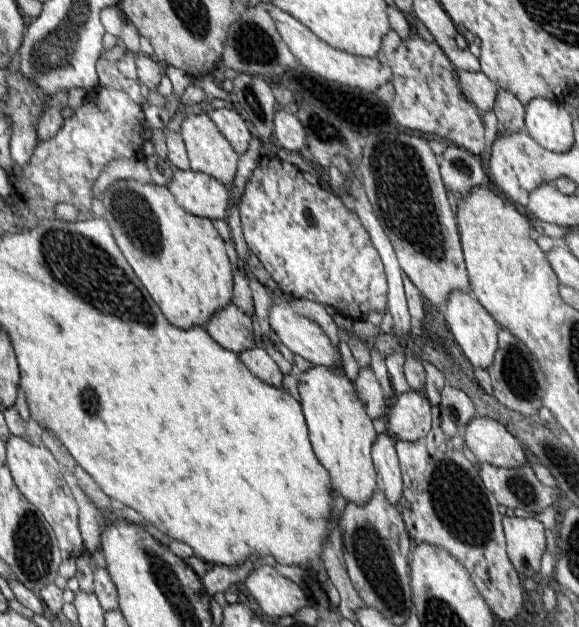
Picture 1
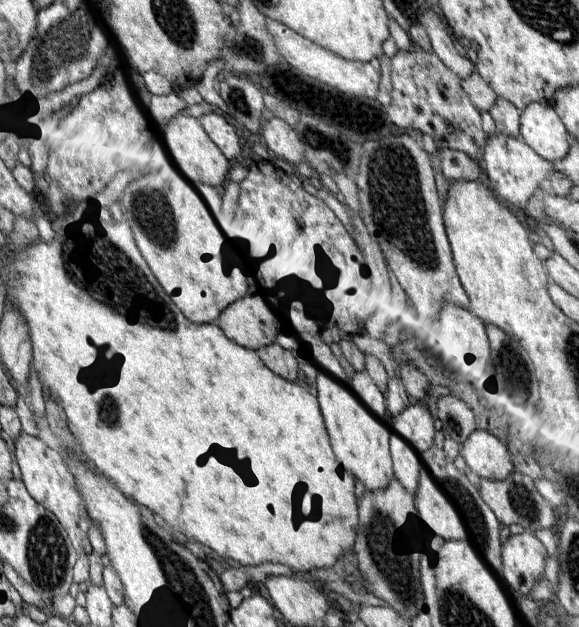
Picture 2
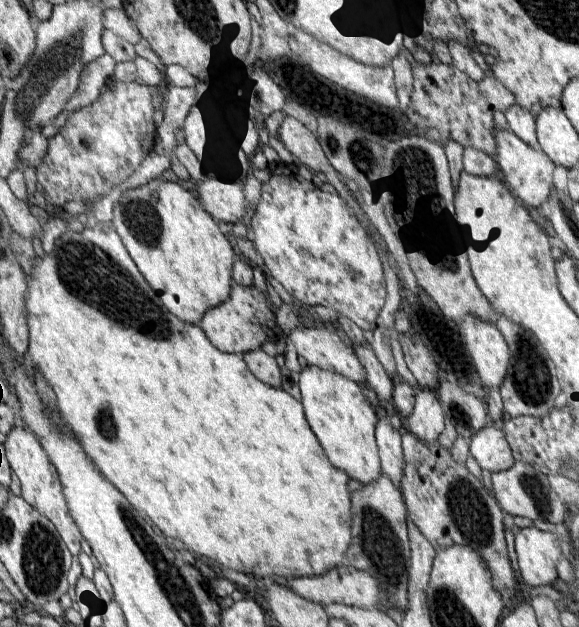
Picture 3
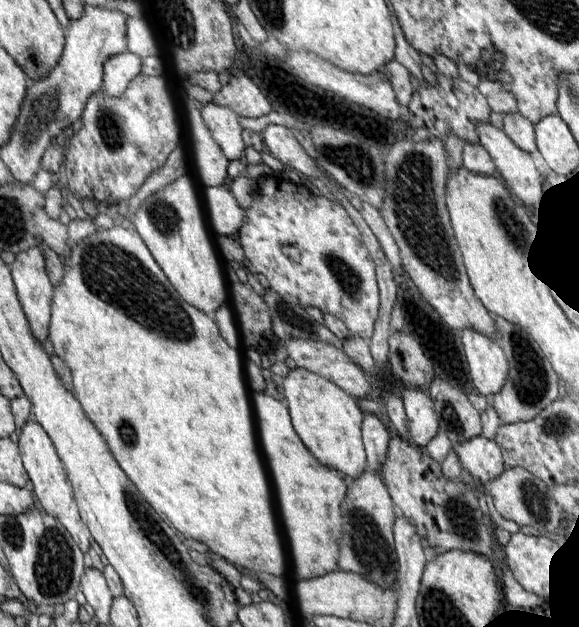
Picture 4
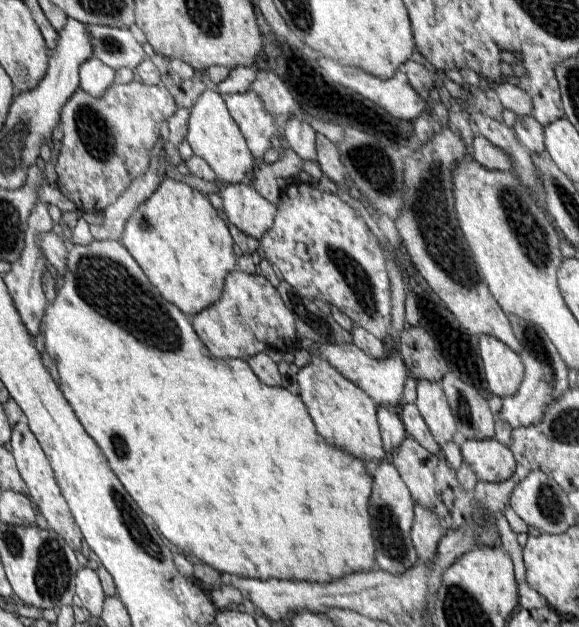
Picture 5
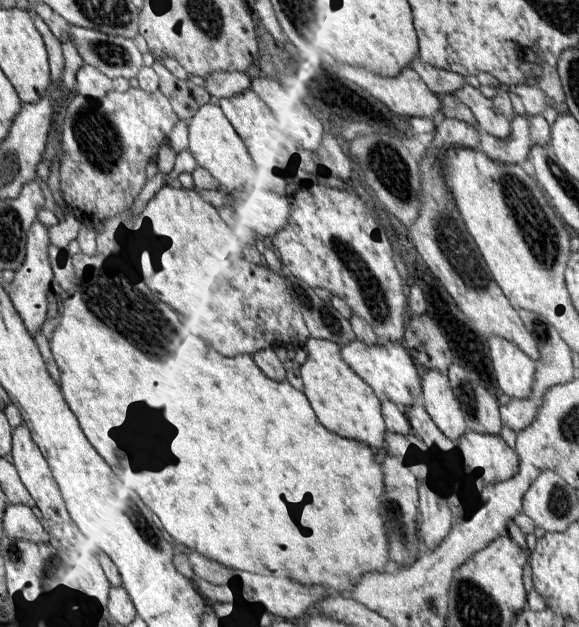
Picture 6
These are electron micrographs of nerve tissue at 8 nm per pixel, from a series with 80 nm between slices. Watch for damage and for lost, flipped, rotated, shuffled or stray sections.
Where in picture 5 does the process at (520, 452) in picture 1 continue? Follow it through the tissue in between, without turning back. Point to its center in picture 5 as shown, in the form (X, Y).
(493, 462)

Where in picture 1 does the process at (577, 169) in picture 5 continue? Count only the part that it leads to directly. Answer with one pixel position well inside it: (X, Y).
(549, 123)

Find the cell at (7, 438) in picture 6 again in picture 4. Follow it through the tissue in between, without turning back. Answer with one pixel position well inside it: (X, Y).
(0, 408)

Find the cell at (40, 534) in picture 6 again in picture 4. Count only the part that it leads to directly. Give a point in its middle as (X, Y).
(11, 500)

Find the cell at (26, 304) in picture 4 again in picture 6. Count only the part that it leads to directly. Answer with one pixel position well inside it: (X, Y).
(30, 291)

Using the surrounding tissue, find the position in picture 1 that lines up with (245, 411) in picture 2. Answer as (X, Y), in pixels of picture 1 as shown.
(229, 416)

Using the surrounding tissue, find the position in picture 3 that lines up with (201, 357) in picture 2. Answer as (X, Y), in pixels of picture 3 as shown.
(187, 360)

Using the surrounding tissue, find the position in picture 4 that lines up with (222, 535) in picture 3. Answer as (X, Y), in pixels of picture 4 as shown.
(241, 530)

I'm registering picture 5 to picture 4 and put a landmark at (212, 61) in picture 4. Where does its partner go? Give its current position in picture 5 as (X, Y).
(237, 55)

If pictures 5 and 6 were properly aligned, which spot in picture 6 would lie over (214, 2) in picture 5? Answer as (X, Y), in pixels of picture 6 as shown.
(211, 8)

